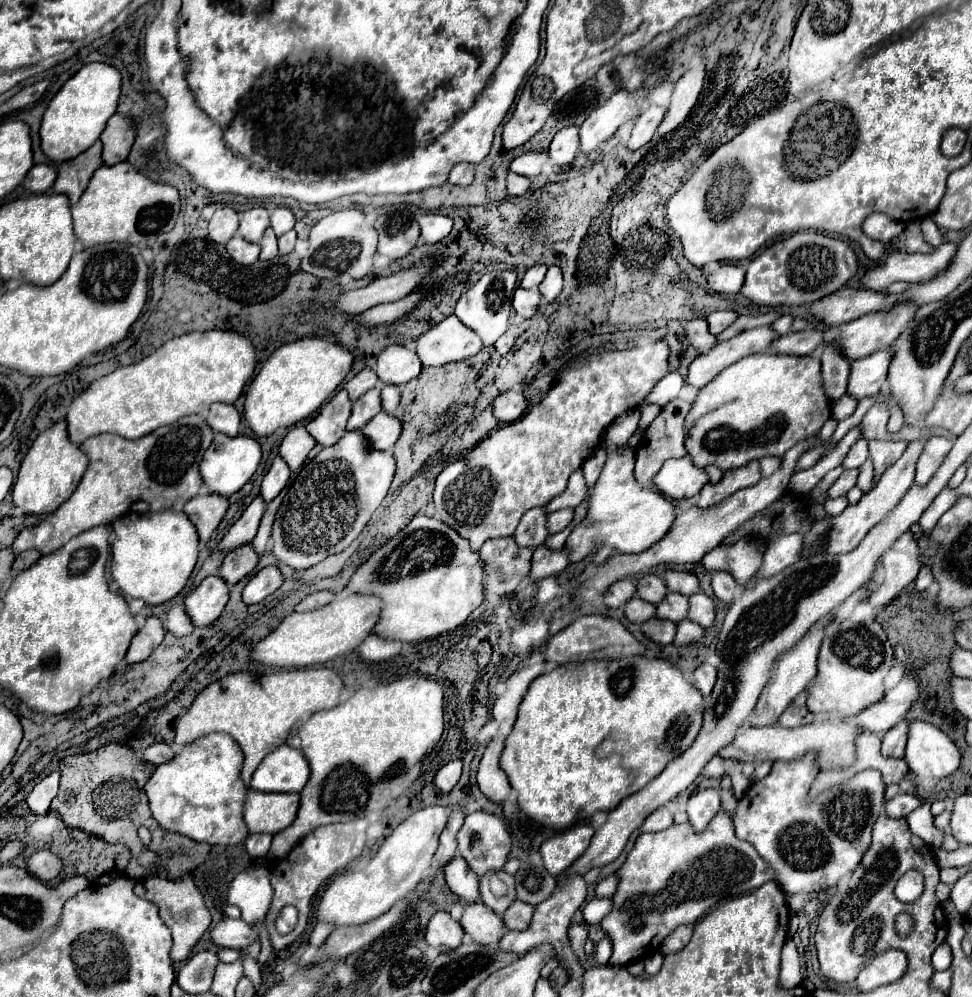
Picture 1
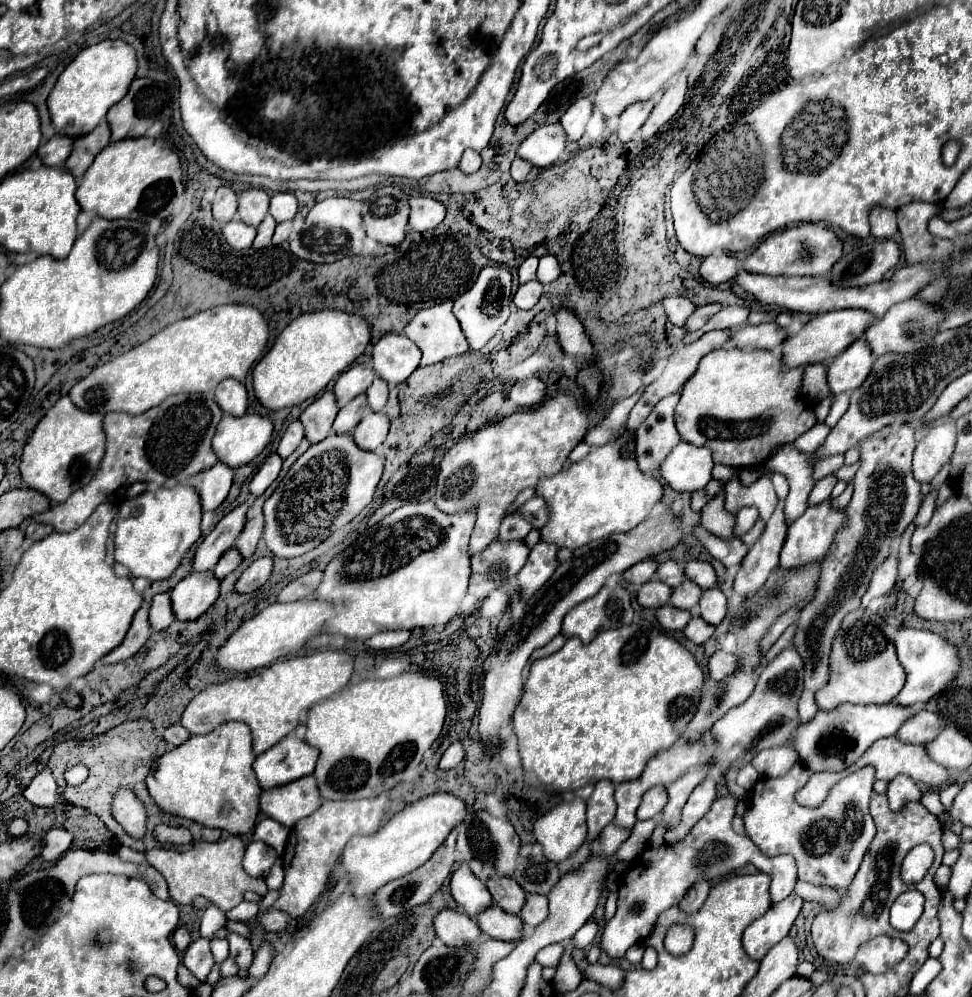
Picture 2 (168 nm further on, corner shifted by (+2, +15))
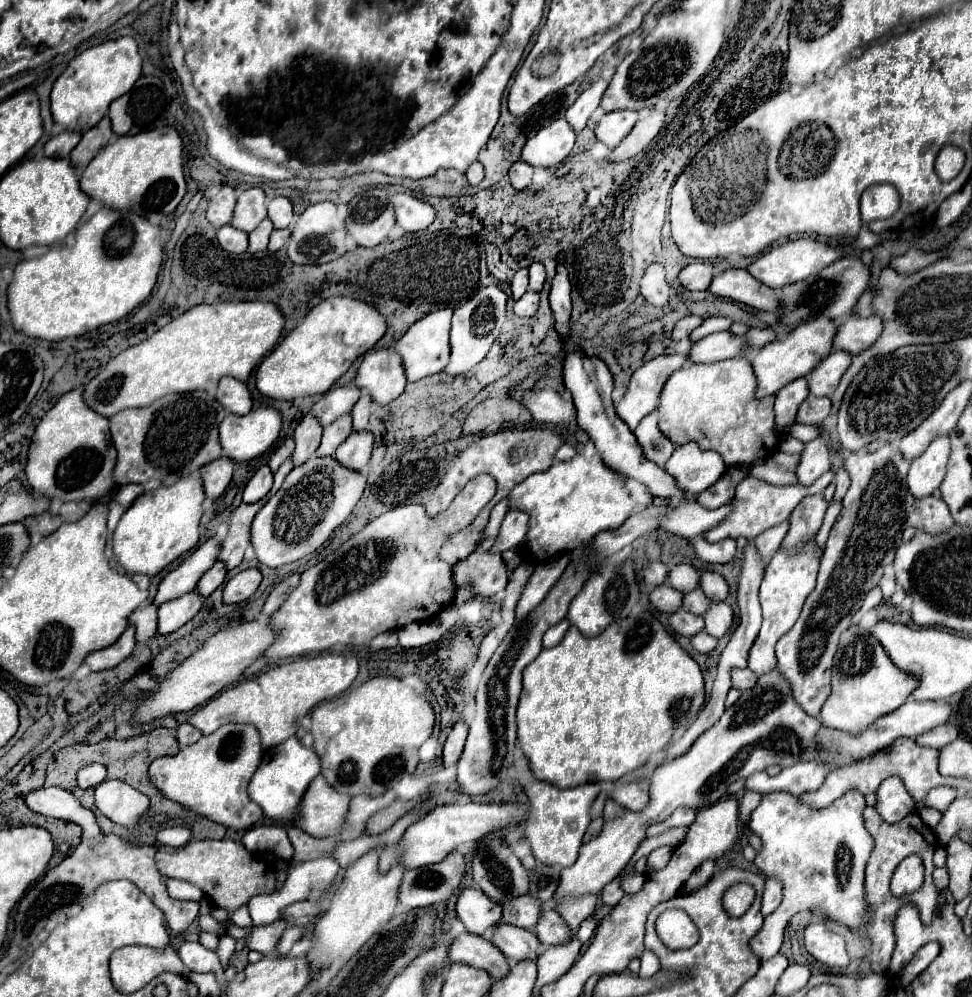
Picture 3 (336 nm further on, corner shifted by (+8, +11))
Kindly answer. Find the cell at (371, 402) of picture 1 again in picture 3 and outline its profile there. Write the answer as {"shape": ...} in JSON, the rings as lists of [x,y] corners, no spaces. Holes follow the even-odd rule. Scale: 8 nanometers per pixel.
{"shape":[[[346,413],[344,417],[338,417],[330,427],[324,427],[324,435],[322,435],[322,443],[316,449],[318,457],[326,457],[326,455],[334,455],[336,447],[352,433],[352,415]]]}

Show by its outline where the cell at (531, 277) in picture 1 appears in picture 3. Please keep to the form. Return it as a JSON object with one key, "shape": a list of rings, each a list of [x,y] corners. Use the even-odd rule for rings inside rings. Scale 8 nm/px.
{"shape":[[[518,269],[510,287],[512,287],[512,299],[520,299],[528,287],[528,269]]]}

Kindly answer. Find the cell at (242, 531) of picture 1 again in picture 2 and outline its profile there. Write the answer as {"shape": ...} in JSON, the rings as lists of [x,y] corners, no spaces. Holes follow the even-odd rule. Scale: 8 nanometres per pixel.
{"shape":[[[240,505],[234,511],[230,511],[220,523],[214,527],[210,535],[204,537],[204,541],[198,545],[194,561],[192,561],[192,571],[210,571],[226,553],[232,549],[238,533],[242,531],[242,525],[246,523],[246,509],[248,505]]]}

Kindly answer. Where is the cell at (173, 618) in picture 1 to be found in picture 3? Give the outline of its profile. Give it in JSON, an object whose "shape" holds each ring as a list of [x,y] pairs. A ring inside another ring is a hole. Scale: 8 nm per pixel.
{"shape":[[[150,603],[132,613],[130,621],[136,625],[136,641],[146,641],[156,635],[156,631],[158,631],[156,611],[158,611],[158,607],[154,603]]]}

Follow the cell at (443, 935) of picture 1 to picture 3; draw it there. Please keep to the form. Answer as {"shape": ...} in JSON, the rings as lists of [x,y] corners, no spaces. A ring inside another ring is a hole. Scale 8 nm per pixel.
{"shape":[[[462,933],[452,939],[448,947],[448,959],[484,969],[494,981],[502,979],[510,969],[500,949],[496,949],[488,939],[472,933]]]}

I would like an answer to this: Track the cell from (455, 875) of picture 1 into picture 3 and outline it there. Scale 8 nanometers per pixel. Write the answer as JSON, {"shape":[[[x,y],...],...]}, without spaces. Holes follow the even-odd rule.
{"shape":[[[478,887],[462,889],[456,901],[456,913],[458,913],[458,919],[464,923],[466,931],[476,935],[488,935],[502,917],[500,905],[496,905]]]}

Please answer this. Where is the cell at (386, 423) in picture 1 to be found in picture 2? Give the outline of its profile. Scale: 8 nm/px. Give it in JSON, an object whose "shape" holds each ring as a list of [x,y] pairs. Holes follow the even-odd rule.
{"shape":[[[368,413],[352,431],[354,443],[364,451],[376,451],[386,439],[390,421],[382,413]]]}

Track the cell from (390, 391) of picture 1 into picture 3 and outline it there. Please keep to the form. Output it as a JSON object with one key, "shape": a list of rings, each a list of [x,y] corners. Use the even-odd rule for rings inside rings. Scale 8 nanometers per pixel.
{"shape":[[[362,395],[358,403],[352,409],[352,419],[354,419],[354,431],[362,431],[368,427],[368,417],[374,409],[374,401],[368,395]]]}

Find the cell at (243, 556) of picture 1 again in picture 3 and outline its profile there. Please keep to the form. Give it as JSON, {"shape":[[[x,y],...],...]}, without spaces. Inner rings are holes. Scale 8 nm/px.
{"shape":[[[216,561],[214,567],[208,569],[204,573],[204,577],[198,581],[198,585],[196,585],[198,593],[204,595],[204,597],[208,597],[216,587],[220,587],[224,583],[224,577],[226,577],[226,565],[222,561]]]}

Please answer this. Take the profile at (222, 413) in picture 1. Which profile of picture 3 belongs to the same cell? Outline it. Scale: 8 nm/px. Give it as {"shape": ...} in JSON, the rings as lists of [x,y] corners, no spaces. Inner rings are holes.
{"shape":[[[234,377],[220,379],[216,399],[224,405],[228,413],[234,413],[234,415],[246,415],[252,409],[252,397],[250,397],[246,383]]]}

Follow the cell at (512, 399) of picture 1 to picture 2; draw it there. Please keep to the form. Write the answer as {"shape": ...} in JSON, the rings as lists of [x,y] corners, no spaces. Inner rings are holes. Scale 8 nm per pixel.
{"shape":[[[532,377],[532,379],[524,379],[524,381],[516,381],[508,393],[508,397],[520,405],[520,407],[534,407],[540,405],[544,401],[546,395],[546,383]]]}

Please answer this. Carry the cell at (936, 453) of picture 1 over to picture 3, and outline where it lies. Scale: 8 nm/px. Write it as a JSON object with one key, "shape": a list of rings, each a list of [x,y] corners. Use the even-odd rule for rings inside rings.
{"shape":[[[936,437],[928,449],[916,457],[908,471],[908,489],[914,497],[932,495],[940,487],[946,475],[946,463],[950,457],[948,437]]]}

